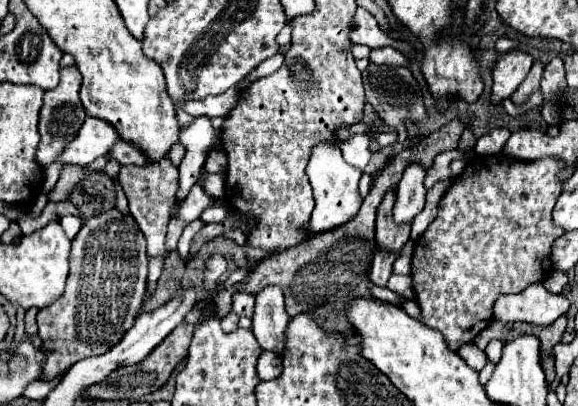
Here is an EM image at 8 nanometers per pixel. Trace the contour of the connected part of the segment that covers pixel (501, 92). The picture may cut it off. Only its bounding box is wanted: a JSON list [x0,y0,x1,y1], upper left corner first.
[490,50,534,104]

